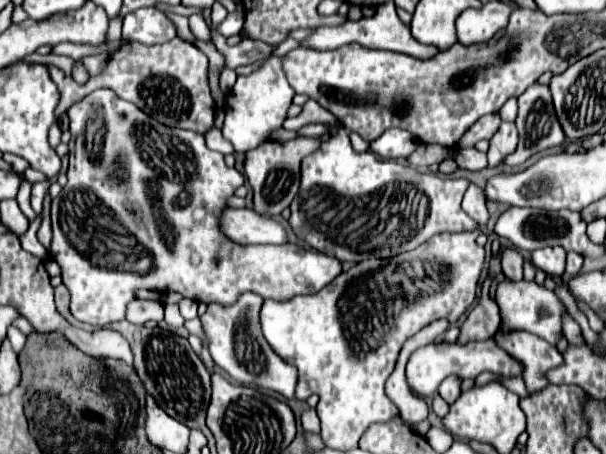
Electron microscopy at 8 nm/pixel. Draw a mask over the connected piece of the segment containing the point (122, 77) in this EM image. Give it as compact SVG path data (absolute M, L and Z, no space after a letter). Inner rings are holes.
M173 38L171 42L163 42L159 46L143 46L139 42L131 42L131 50L117 50L109 56L107 66L101 74L89 78L83 86L79 86L71 76L65 76L57 66L47 66L51 80L55 82L61 100L55 110L61 116L71 104L85 98L89 92L97 88L111 88L119 98L133 102L165 126L195 130L199 134L207 132L213 126L215 104L209 92L207 82L207 56L191 42L181 38ZM147 78L175 78L175 80L147 80Z

